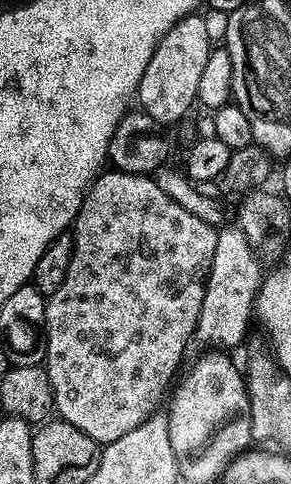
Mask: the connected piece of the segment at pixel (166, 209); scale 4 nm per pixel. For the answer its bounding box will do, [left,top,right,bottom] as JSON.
[44,169,218,445]

